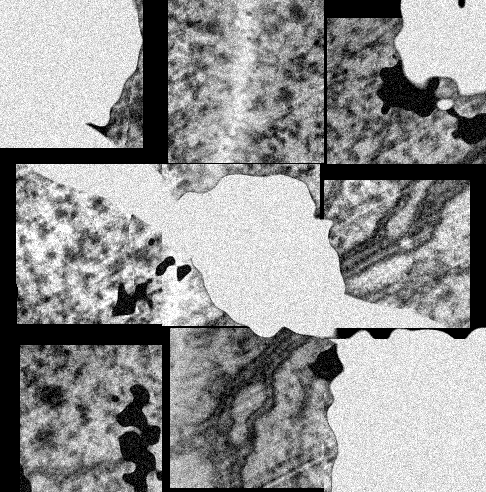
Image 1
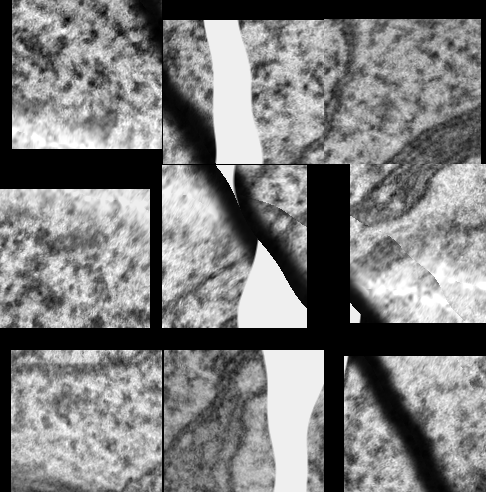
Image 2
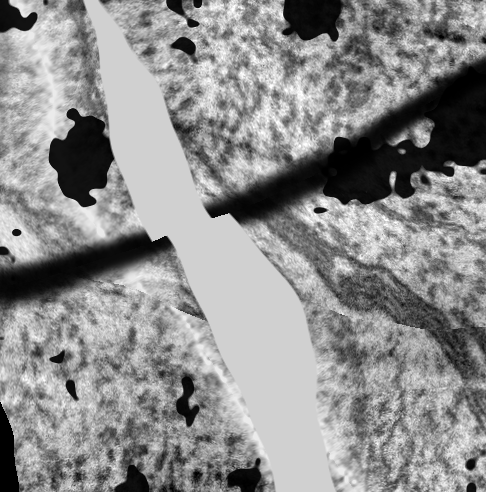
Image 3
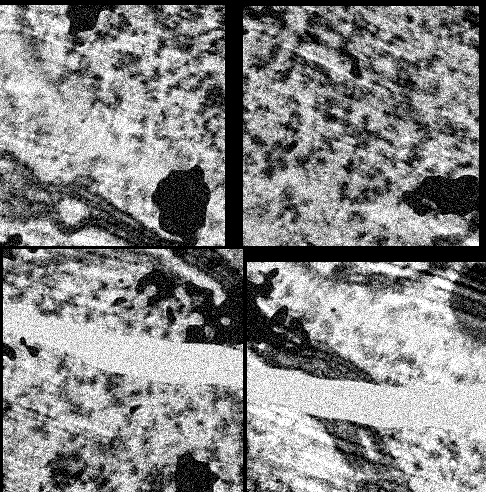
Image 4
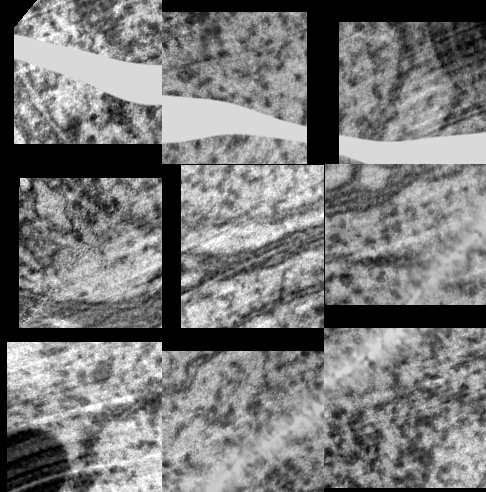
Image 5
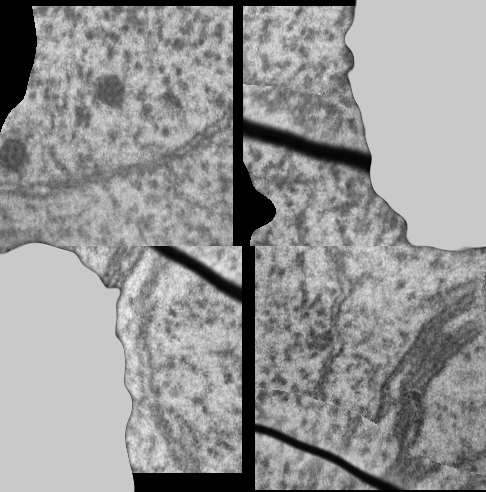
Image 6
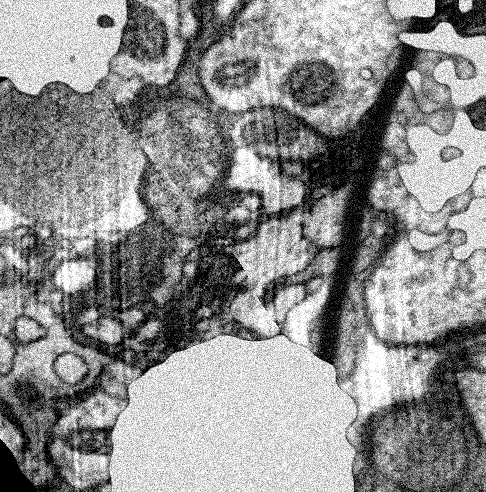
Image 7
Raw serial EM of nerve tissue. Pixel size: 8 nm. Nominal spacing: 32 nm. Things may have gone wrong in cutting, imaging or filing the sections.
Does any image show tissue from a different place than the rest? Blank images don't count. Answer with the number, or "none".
7

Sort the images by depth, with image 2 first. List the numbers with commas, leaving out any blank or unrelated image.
2, 4, 5, 3, 6, 1

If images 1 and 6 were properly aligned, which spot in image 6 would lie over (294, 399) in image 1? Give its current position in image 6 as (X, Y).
(137, 334)

